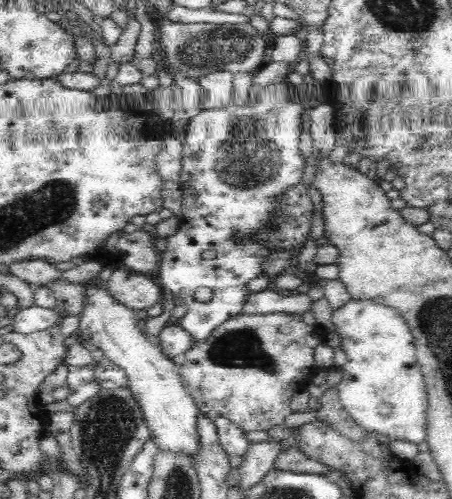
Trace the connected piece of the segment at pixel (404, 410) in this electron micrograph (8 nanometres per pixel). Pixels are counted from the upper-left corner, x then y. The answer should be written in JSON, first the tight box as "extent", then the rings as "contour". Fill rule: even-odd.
{"extent":[332,300,426,444],"contour":[[[350,300],[332,312],[347,363],[337,384],[346,412],[366,431],[380,432],[391,441],[419,444],[425,440],[426,385],[415,362],[413,338],[406,324],[388,308],[369,300]],[[412,364],[412,366],[410,366]]]}

